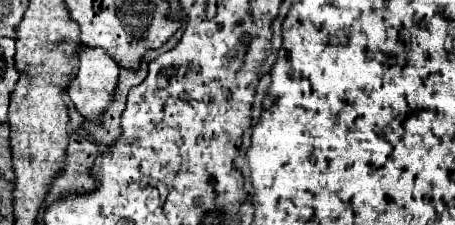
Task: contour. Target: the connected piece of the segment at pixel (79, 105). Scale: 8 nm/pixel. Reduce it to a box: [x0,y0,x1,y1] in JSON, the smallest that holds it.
[68,46,118,122]

